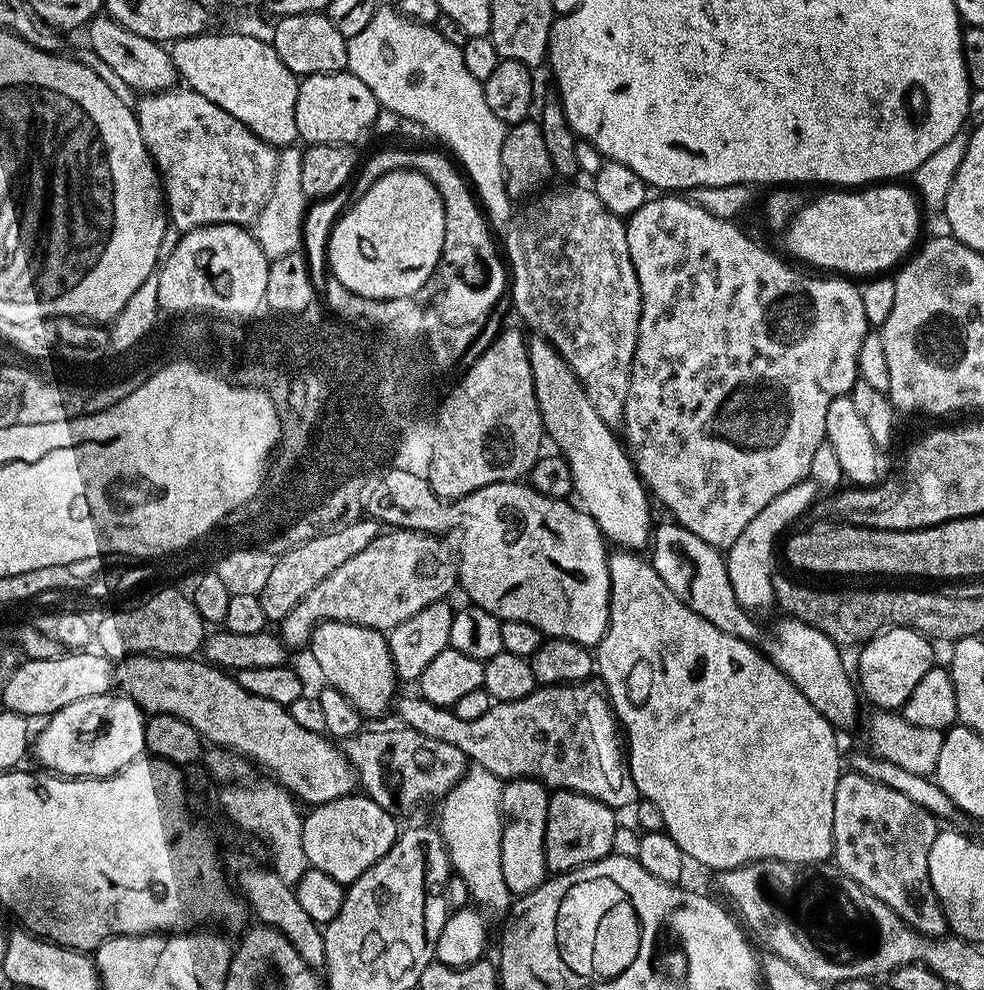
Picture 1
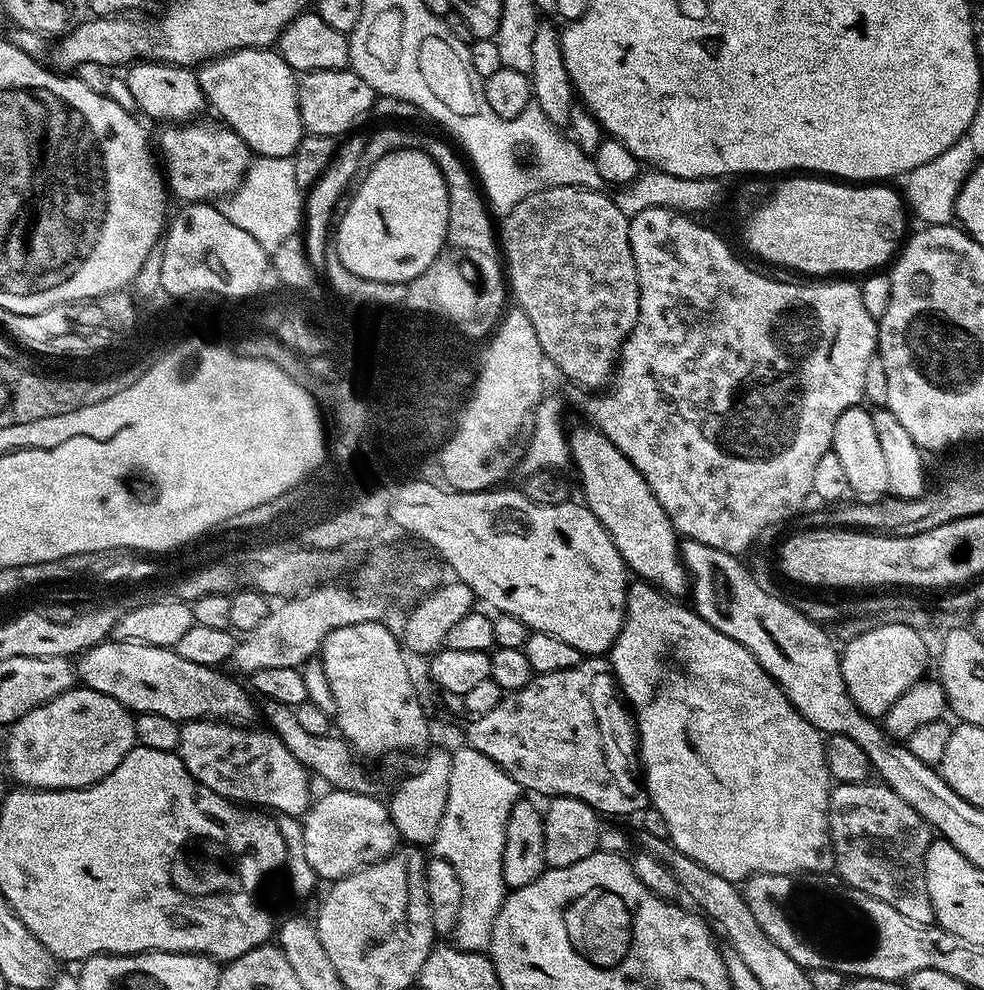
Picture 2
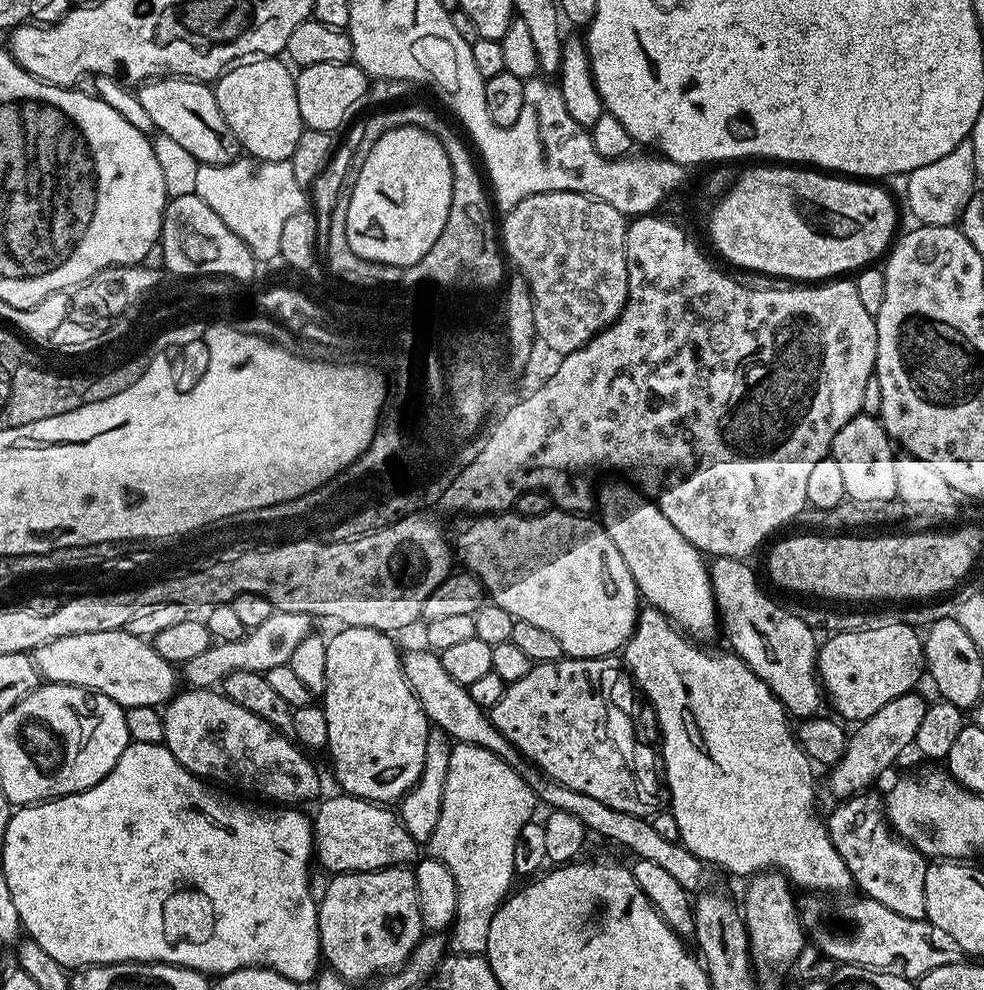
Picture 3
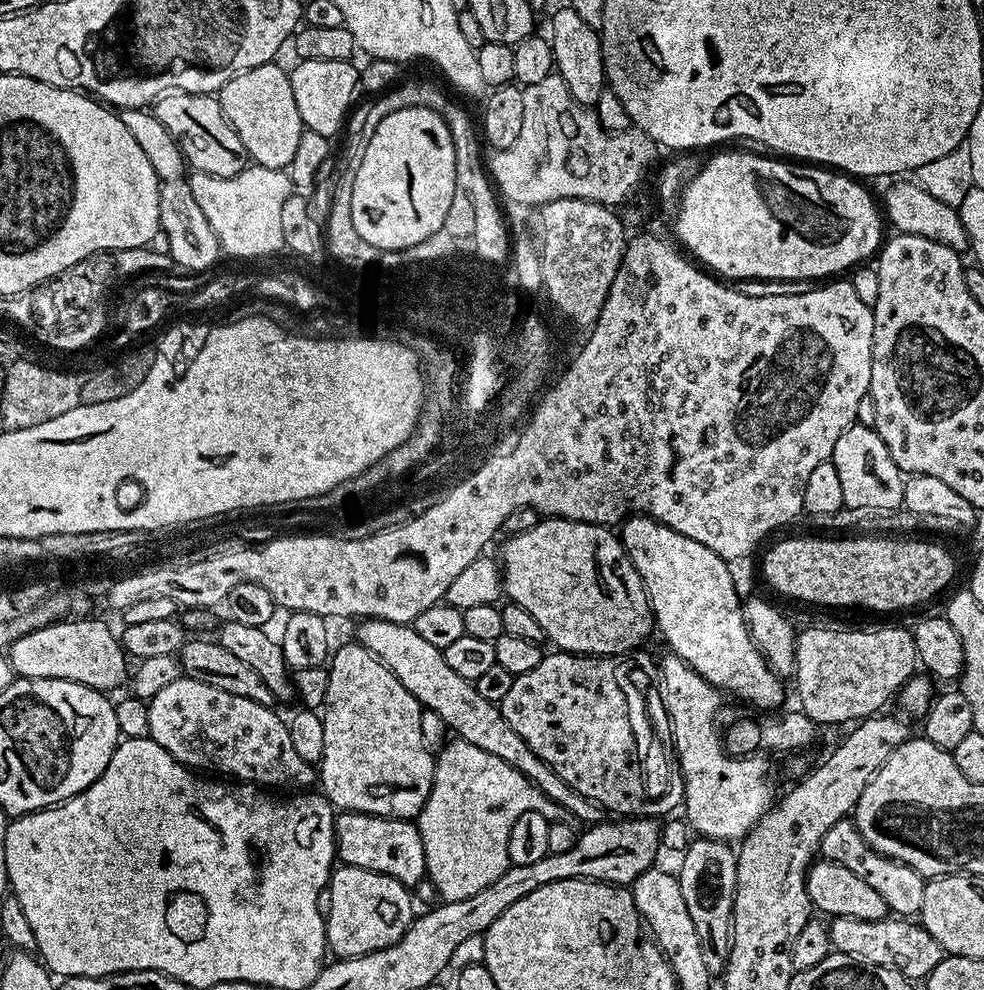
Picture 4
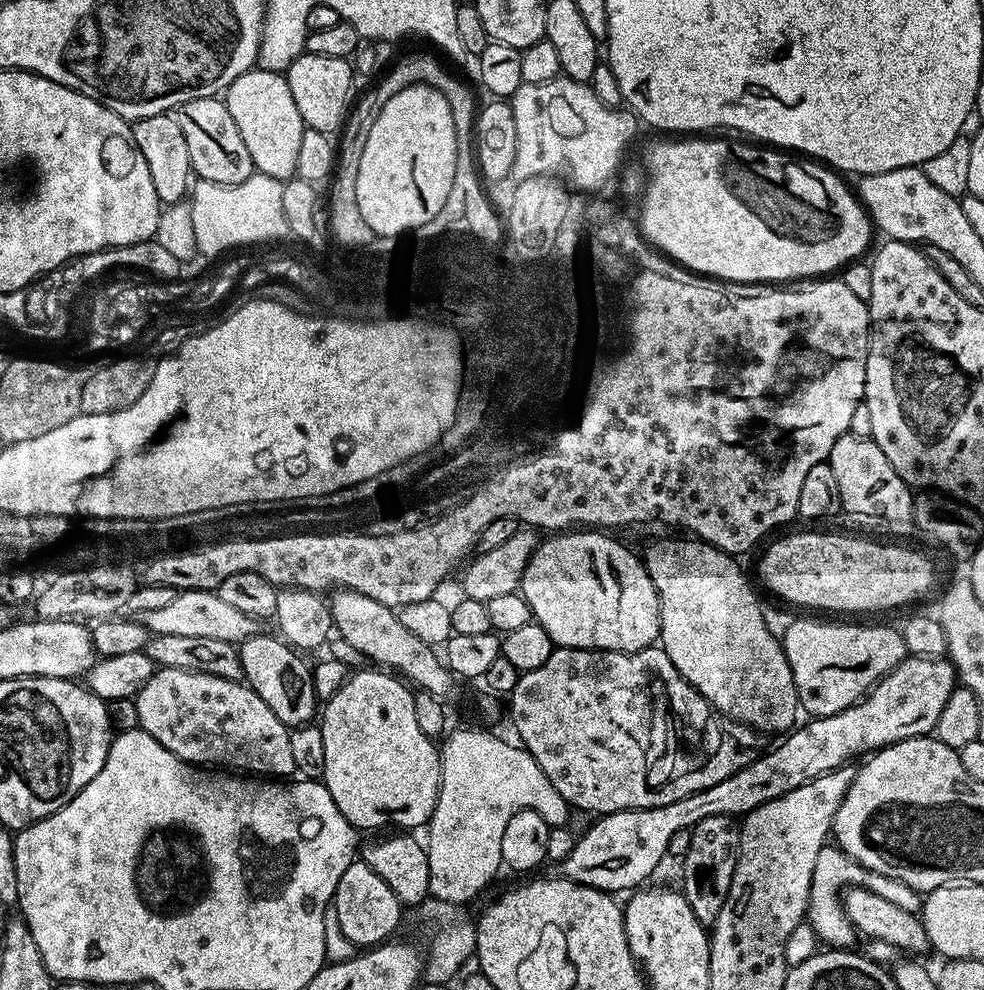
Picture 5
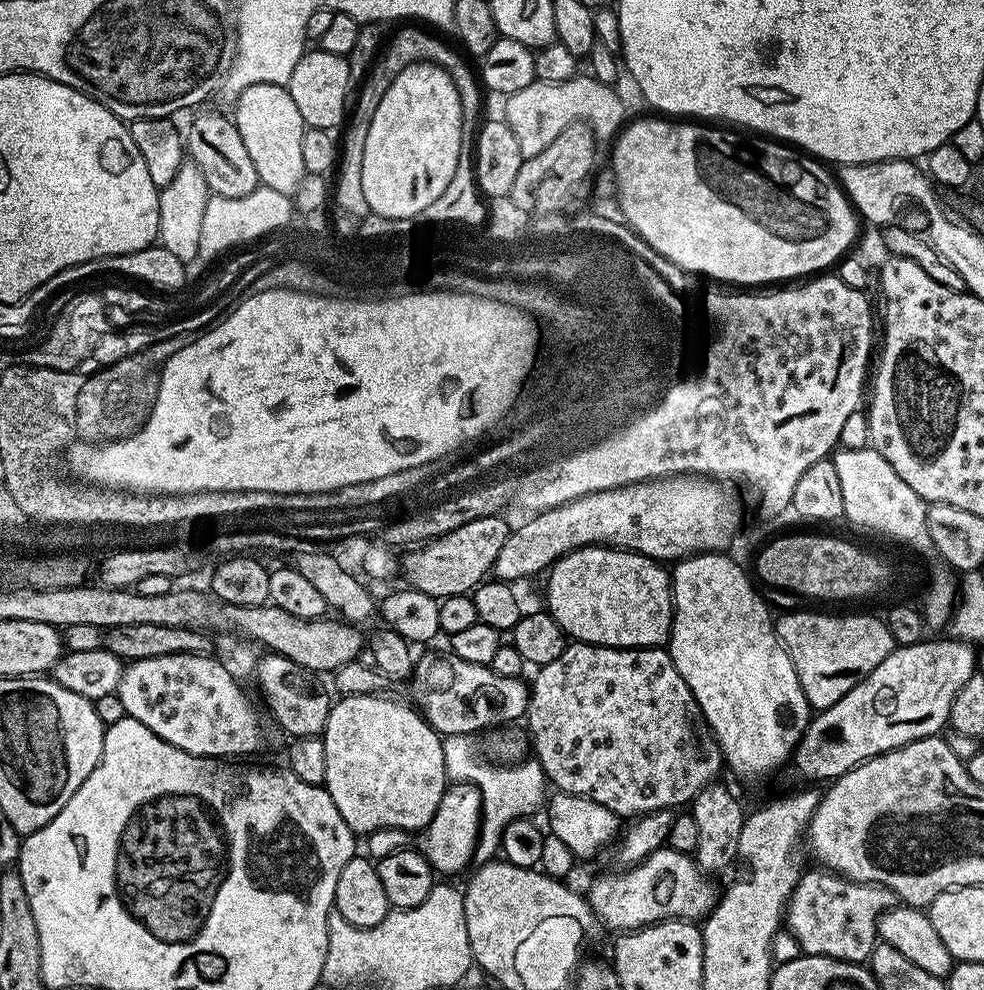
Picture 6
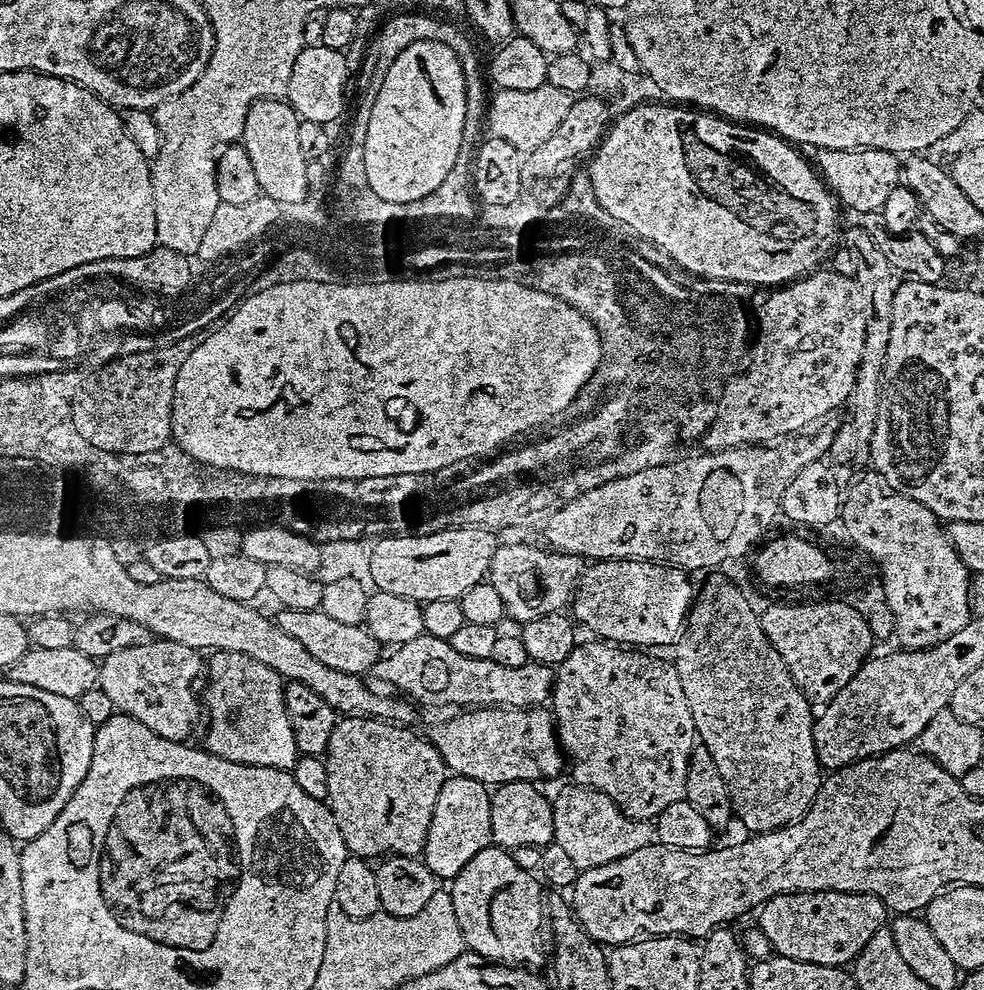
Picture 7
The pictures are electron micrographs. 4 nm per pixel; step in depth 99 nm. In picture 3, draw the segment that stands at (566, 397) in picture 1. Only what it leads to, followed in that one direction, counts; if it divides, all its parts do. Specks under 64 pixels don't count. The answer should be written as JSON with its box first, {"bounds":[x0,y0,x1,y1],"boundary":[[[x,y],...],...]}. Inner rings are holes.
{"bounds":[598,484,718,642],"boundary":[[[604,484],[600,488],[599,485],[598,512],[600,508],[604,515],[605,534],[618,546],[618,554],[622,554],[622,562],[626,562],[643,603],[666,614],[685,636],[697,642],[712,642],[718,636],[718,613],[705,553],[686,542],[686,538],[674,530],[666,514],[662,514],[643,492],[627,487]]]}

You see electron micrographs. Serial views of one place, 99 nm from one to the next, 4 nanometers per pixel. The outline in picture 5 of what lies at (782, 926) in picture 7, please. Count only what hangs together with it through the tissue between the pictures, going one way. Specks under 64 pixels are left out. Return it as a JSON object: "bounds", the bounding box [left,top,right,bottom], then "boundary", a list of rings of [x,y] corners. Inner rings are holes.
{"bounds":[806,842,922,950],"boundary":[[[829,842],[818,854],[818,862],[814,862],[806,920],[818,934],[818,938],[832,950],[851,949],[855,945],[852,943],[858,940],[856,927],[850,922],[842,899],[842,893],[849,888],[870,890],[907,912],[919,913],[922,908],[921,893],[906,886],[906,882],[898,882],[898,878],[886,878],[886,874],[878,874],[874,870],[866,870],[866,866],[854,862],[854,858],[847,856],[835,843]]]}

